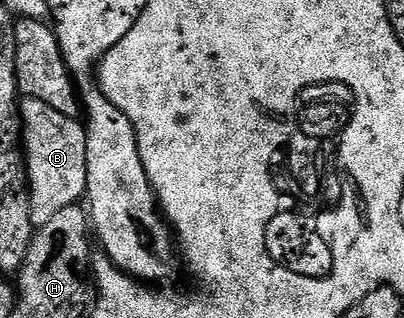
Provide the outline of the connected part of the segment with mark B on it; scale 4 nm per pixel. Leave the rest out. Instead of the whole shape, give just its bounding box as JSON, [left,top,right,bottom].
[20,98,87,229]

